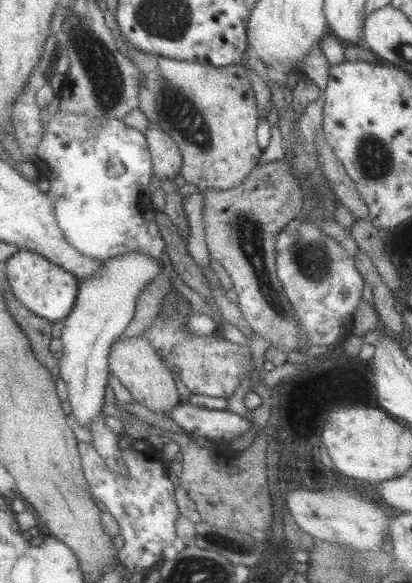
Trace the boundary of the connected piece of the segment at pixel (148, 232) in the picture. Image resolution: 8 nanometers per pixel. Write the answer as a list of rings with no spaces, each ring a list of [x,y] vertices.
[[[57,111],[44,128],[36,156],[35,165],[39,168],[40,177],[47,178],[49,182],[46,193],[54,202],[55,220],[75,250],[102,261],[128,252],[148,254],[157,262],[166,257],[166,244],[154,221],[157,212],[146,193],[153,174],[148,144],[142,132],[125,126],[117,118],[94,120],[86,114],[61,114]]]

